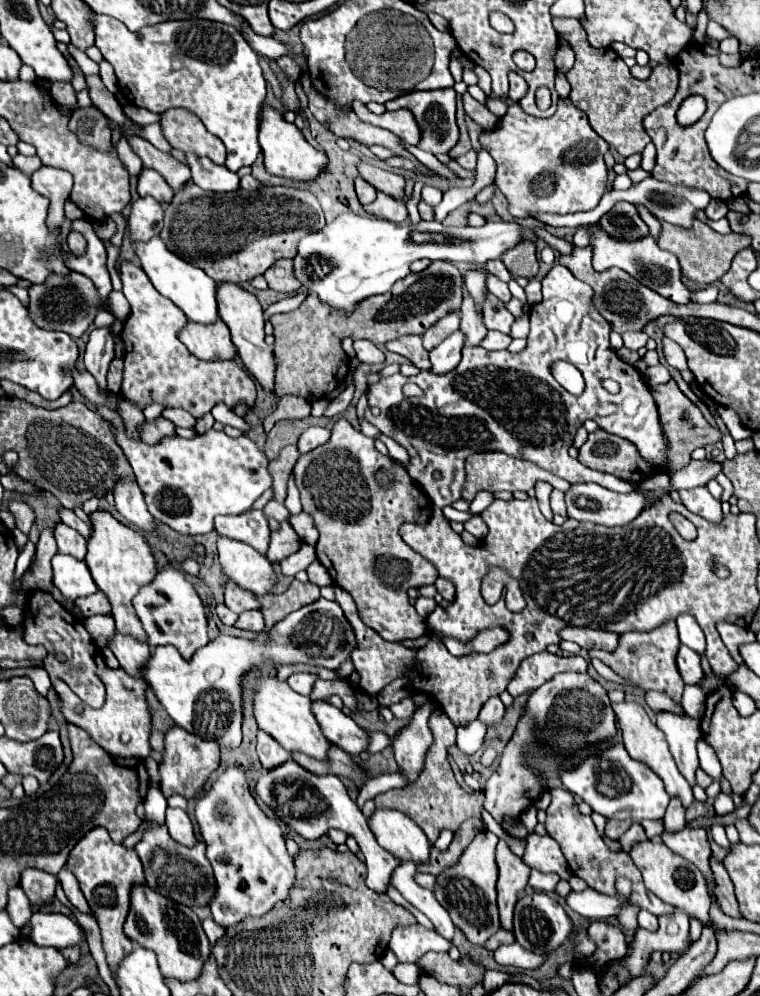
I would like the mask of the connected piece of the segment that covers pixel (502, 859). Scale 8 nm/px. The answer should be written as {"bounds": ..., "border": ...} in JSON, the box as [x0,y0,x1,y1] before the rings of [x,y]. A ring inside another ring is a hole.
{"bounds":[497,840,531,930],"border":[[[503,840],[497,844],[497,866],[499,866],[497,880],[499,920],[503,930],[513,930],[513,908],[519,894],[527,886],[531,868],[521,858],[517,858]]]}

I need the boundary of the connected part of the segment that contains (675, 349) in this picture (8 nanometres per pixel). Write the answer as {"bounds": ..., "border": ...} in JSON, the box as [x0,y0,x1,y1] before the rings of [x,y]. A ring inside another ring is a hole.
{"bounds":[663,338,687,372],"border":[[[663,338],[663,356],[665,356],[667,364],[673,366],[673,368],[677,368],[679,372],[681,372],[681,370],[687,370],[687,358],[685,358],[681,346],[677,346],[677,344],[675,344],[673,340],[669,340],[669,338]]]}

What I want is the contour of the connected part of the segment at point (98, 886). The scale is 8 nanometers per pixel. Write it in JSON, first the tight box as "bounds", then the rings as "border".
{"bounds":[67,828,145,972],"border":[[[93,828],[87,832],[71,850],[67,868],[79,878],[81,892],[85,894],[85,900],[101,928],[103,948],[107,952],[107,962],[111,972],[117,970],[117,964],[133,950],[133,942],[123,934],[123,922],[129,912],[129,890],[133,884],[145,884],[143,866],[135,850],[123,848],[121,844],[115,844],[109,838],[109,832],[105,828]]]}

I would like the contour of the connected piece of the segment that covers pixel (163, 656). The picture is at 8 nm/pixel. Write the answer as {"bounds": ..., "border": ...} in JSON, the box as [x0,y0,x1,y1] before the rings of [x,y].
{"bounds":[141,600,355,748],"border":[[[317,600],[313,604],[299,608],[297,612],[291,612],[285,620],[277,622],[269,634],[261,632],[255,642],[223,634],[215,642],[199,648],[191,660],[183,660],[177,648],[159,646],[151,652],[151,658],[141,668],[141,678],[151,686],[157,700],[163,704],[165,712],[171,716],[171,720],[179,728],[183,728],[191,734],[199,734],[205,740],[215,740],[219,746],[237,748],[241,744],[241,720],[243,720],[239,680],[245,672],[249,672],[249,668],[263,666],[263,664],[303,662],[303,664],[325,666],[325,668],[337,670],[341,666],[341,662],[353,652],[353,648],[355,648],[355,634],[353,634],[353,628],[349,626],[349,622],[345,620],[339,604],[329,602],[329,600]]]}

